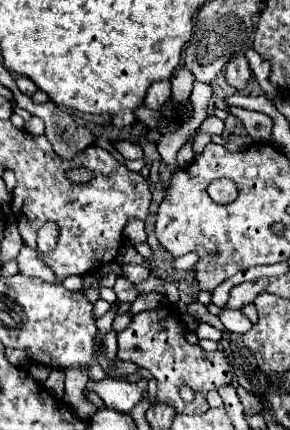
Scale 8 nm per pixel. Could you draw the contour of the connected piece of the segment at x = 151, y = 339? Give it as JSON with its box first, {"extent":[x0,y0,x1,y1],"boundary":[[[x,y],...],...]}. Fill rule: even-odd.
{"extent":[118,304,232,414],"boundary":[[[164,304],[160,308],[144,310],[144,312],[136,314],[132,318],[132,322],[126,326],[126,330],[122,330],[118,334],[118,358],[124,360],[124,362],[132,362],[138,368],[148,370],[154,376],[156,384],[158,384],[156,398],[152,402],[170,404],[176,410],[176,414],[202,414],[202,412],[206,412],[210,408],[208,400],[206,400],[206,394],[210,390],[218,390],[218,388],[222,388],[222,386],[226,386],[226,384],[232,382],[232,374],[230,374],[228,362],[226,362],[222,350],[204,352],[200,346],[188,344],[188,340],[186,340],[186,328],[180,324],[180,314],[176,310],[176,306],[172,306],[172,304]],[[182,386],[188,386],[194,392],[194,400],[192,402],[182,400],[182,396],[180,396],[180,388]]]}

